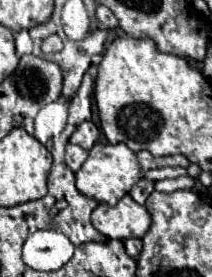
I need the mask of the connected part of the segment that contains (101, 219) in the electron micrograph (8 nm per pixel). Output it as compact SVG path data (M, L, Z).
M125 195L115 207L107 203L99 203L99 207L91 213L93 227L109 239L131 239L143 237L151 227L151 215L139 203L135 203L129 195Z

